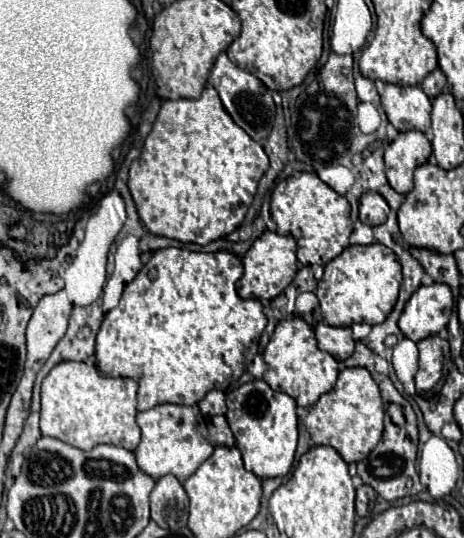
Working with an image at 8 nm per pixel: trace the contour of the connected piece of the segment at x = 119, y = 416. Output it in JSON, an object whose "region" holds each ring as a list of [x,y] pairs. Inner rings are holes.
{"region":[[[76,361],[58,363],[42,381],[40,431],[84,451],[100,443],[134,451],[141,439],[140,427],[136,425],[136,391],[138,383],[130,377],[100,377],[95,365]]]}

